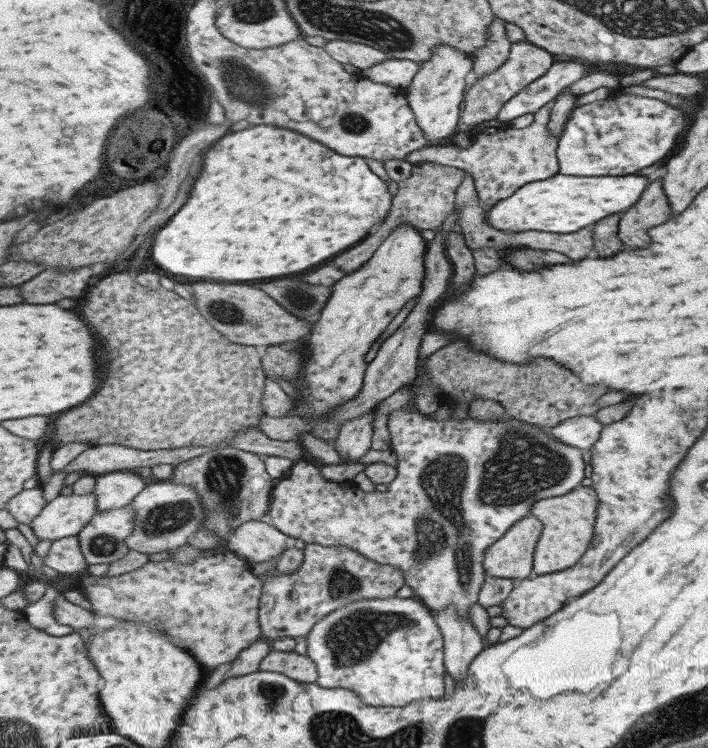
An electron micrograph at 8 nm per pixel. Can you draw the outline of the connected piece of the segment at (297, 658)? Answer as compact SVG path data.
M272 650L261 663L261 671L278 672L303 683L318 682L318 668L312 658L294 651Z

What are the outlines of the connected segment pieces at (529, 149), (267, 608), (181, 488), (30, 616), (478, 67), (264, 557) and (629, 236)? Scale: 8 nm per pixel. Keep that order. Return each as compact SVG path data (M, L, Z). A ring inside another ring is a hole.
M555 100L541 107L541 110L538 110L534 116L533 122L523 129L507 128L506 130L503 128L504 125L493 125L493 132L476 135L469 148L461 148L452 141L439 144L439 146L428 145L409 154L407 160L411 164L435 162L435 164L469 171L473 175L480 200L484 203L485 212L489 212L497 202L513 196L523 186L531 182L553 178L560 172L557 149L561 142L561 136L555 138L549 130L554 104Z
M306 543L301 567L281 573L279 568L263 575L260 626L263 637L274 641L285 637L307 638L317 622L333 611L359 600L395 597L405 586L405 573L391 563L379 563L347 545Z
M171 478L147 485L147 488L133 500L131 505L137 511L137 520L127 545L131 550L147 555L174 550L187 544L193 534L197 534L203 528L207 520L205 505L197 489L193 489L193 485L171 481Z
M45 581L43 596L33 604L23 608L22 612L27 620L38 629L45 631L51 636L65 636L75 632L74 628L59 623L55 617L56 601L60 598L59 590L55 590L51 581Z
M496 16L491 26L487 46L479 48L472 55L475 64L472 80L481 80L487 74L493 74L509 60L512 43L507 38L505 24L507 21L503 17Z
M267 520L247 521L227 537L228 550L253 562L279 560L291 545L291 538Z
M661 179L649 182L639 200L619 216L617 238L633 250L647 248L647 230L663 224L669 218L669 210Z

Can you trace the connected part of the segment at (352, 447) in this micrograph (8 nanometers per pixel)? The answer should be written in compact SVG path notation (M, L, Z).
M375 411L363 413L343 424L335 446L341 458L359 459L371 451L375 434L373 420L375 420Z

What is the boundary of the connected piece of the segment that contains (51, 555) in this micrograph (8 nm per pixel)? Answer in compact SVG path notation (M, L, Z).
M69 536L61 538L57 542L53 542L46 557L41 560L43 565L58 569L63 574L77 574L77 576L86 577L89 573L84 574L89 566L87 559L82 551L82 546L79 542L79 536Z

